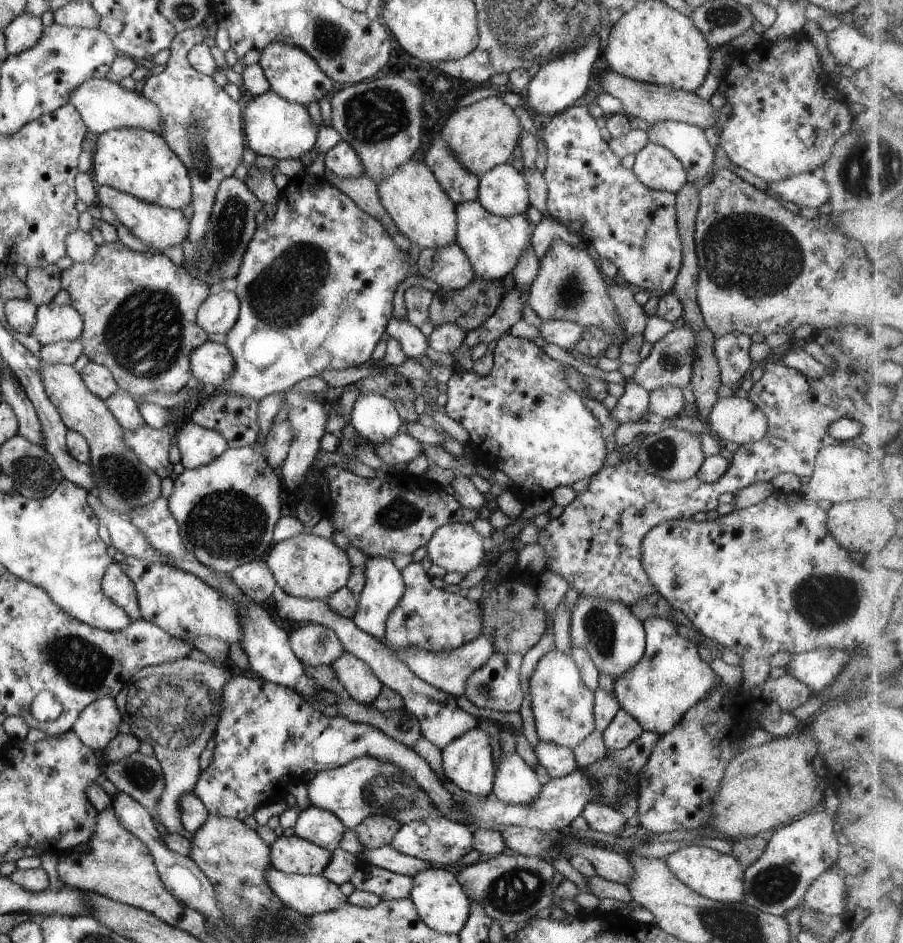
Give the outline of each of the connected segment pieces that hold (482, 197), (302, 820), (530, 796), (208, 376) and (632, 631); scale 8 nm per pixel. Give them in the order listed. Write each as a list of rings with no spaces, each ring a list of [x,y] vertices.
[[[508,163],[479,177],[477,199],[488,212],[501,217],[526,214],[530,208],[525,176]]]
[[[314,805],[299,812],[293,827],[296,836],[312,841],[329,851],[338,848],[345,832],[344,825],[337,816]]]
[[[502,753],[493,784],[494,798],[506,804],[526,806],[536,800],[542,787],[537,772],[518,753]]]
[[[206,341],[190,355],[193,379],[206,386],[219,387],[232,376],[235,360],[225,344]]]
[[[579,596],[569,624],[572,640],[588,652],[600,674],[609,674],[615,679],[632,668],[644,654],[646,635],[643,622],[621,600]]]

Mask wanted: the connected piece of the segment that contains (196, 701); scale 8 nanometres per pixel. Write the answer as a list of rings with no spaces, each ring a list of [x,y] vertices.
[[[186,656],[167,663],[141,668],[124,684],[124,688],[115,698],[116,706],[124,722],[130,726],[130,732],[140,741],[152,745],[153,756],[161,764],[165,787],[157,804],[157,819],[171,835],[180,835],[186,839],[191,837],[180,822],[178,799],[183,794],[194,790],[199,774],[202,772],[199,765],[200,753],[206,749],[206,742],[214,736],[221,709],[221,692],[226,681],[234,673],[236,671],[230,665],[222,666],[212,661],[199,662]]]

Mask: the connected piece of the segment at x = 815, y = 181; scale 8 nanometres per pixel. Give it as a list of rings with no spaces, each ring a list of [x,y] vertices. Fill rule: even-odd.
[[[802,173],[768,185],[767,192],[782,203],[818,210],[829,201],[831,188],[817,173]]]

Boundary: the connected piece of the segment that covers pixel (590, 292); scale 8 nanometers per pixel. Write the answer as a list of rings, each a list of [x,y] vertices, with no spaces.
[[[554,239],[548,252],[539,260],[536,278],[529,288],[528,304],[543,321],[574,321],[582,327],[596,327],[614,333],[620,348],[629,340],[619,325],[617,310],[608,296],[606,277],[585,249]]]

